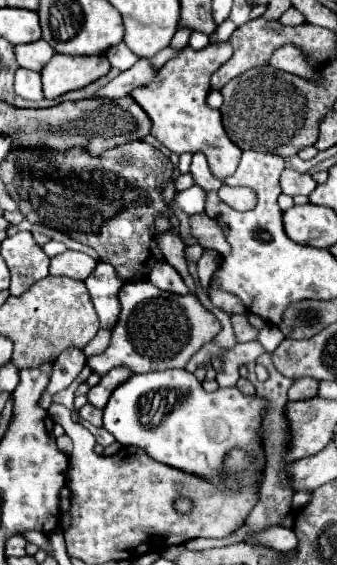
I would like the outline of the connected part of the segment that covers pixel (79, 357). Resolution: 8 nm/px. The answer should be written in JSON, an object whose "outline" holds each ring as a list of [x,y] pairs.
{"outline":[[[66,349],[58,357],[58,361],[54,363],[49,384],[40,399],[42,409],[48,411],[53,395],[67,388],[78,377],[84,365],[86,365],[86,357],[84,357],[84,351],[80,349]]]}

